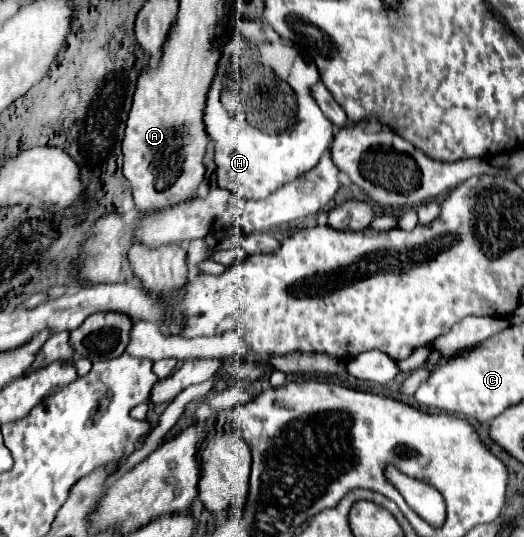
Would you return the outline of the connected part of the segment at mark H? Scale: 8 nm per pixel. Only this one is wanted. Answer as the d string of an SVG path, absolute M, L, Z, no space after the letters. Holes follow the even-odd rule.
M235 30L221 52L205 102L205 132L215 144L217 184L245 200L267 198L285 182L301 176L301 172L309 172L333 140L333 124L325 120L309 94L309 88L319 82L313 58L303 56L293 60L293 72L283 80L255 56L257 50L253 50L251 44L241 52L241 32ZM237 60L245 62L239 64ZM293 90L297 100L293 100ZM293 112L297 112L297 122L289 124ZM277 124L289 124L289 128L273 132Z

